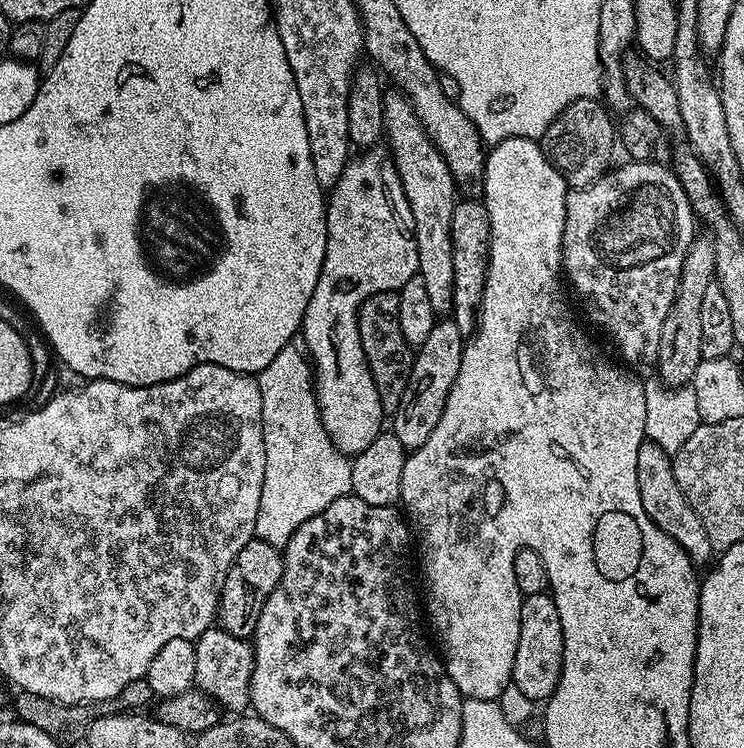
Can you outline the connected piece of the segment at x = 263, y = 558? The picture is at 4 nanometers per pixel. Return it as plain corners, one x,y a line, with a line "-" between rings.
253,538
238,550
238,558
230,566
226,574
226,582
222,582
220,600
216,604
216,620
219,627
225,628
230,634
251,637
252,631
258,626
258,614
262,614
262,606
266,606
266,598
278,586
284,569
284,557
281,549
270,542

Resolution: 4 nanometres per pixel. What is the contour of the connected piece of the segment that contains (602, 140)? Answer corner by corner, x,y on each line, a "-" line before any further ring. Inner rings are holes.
585,96
581,100
570,102
570,106
566,106
566,110
562,110
562,114
558,114
554,118
554,122
550,122
550,126
544,132
543,150
548,155
548,161
562,174
569,189
584,188
595,180
599,180
609,171
610,165
613,163
613,161
611,162
612,147
615,149
618,144
618,128
614,120
612,124
611,118
613,119
609,109
599,99

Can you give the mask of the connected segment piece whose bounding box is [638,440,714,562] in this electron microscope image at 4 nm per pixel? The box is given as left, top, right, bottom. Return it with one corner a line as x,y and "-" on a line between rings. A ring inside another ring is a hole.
645,440
638,450
638,494
642,494
642,507
654,522
661,528
694,562
708,560
714,556
710,538
706,534
706,526
702,526
702,518
690,506
682,486
678,486
678,478
674,478
672,456
656,443

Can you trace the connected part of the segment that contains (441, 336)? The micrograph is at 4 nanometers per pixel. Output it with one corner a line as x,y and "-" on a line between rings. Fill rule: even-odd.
440,318
429,337
415,349
408,369
406,394
402,394
402,406
398,406
398,410
390,417
390,430
406,450
422,446
422,442
430,438
434,426
438,426
438,418
442,418
442,410
446,410
446,398
450,398
454,378
458,378
458,370
462,366
465,343
456,321

